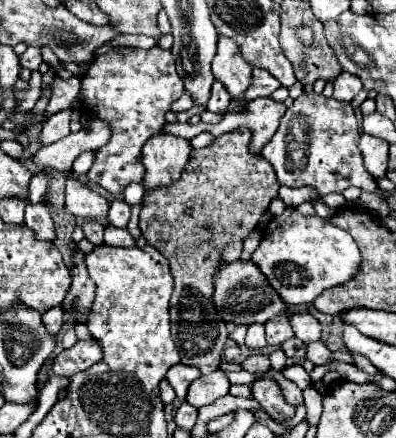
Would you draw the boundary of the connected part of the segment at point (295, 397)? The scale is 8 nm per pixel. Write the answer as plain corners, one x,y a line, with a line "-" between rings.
269,371
267,375
279,385
279,389
281,389
283,397
287,399
287,403
291,403
291,405
299,405
299,403
303,403
301,389
299,389
293,381
289,381
289,379
283,375
283,371

